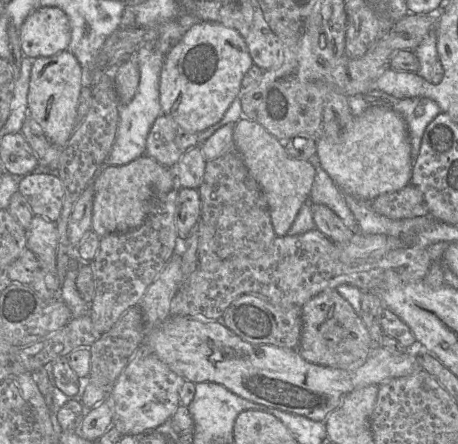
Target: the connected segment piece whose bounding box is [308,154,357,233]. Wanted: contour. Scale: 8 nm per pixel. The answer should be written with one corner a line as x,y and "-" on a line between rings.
315,154
308,160
315,169
315,178
309,195
308,202
323,204
330,208
350,230
357,231
356,220
349,209
343,193
336,186
329,175
320,165
319,158

